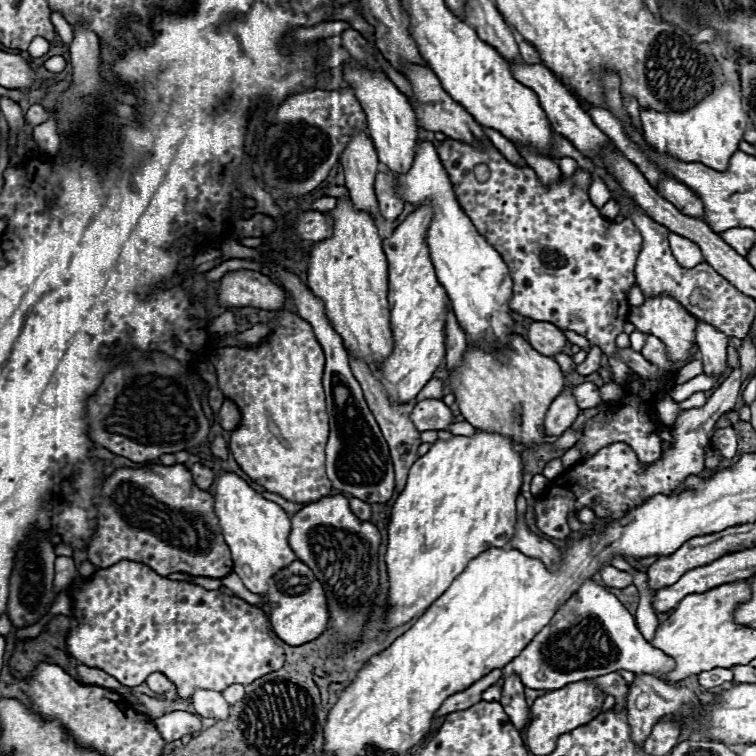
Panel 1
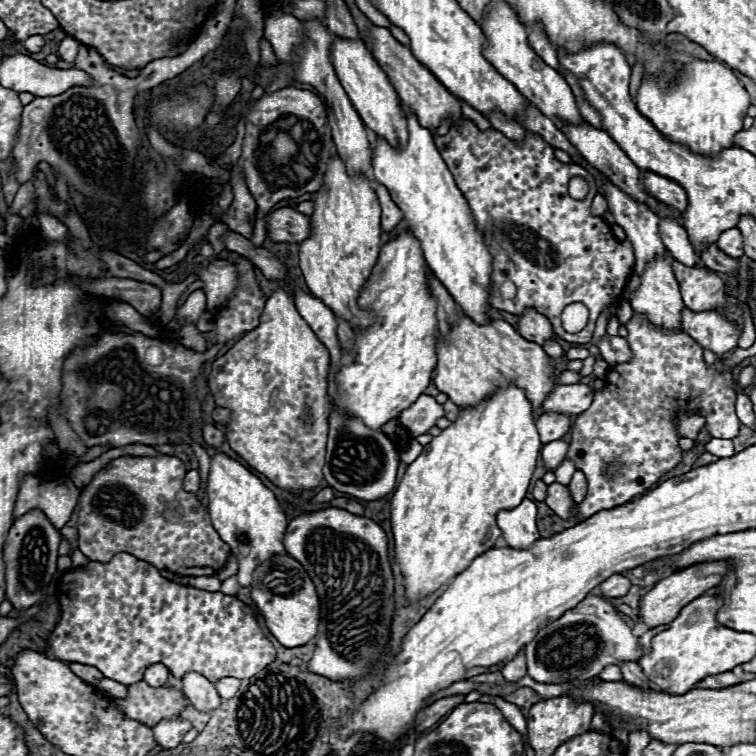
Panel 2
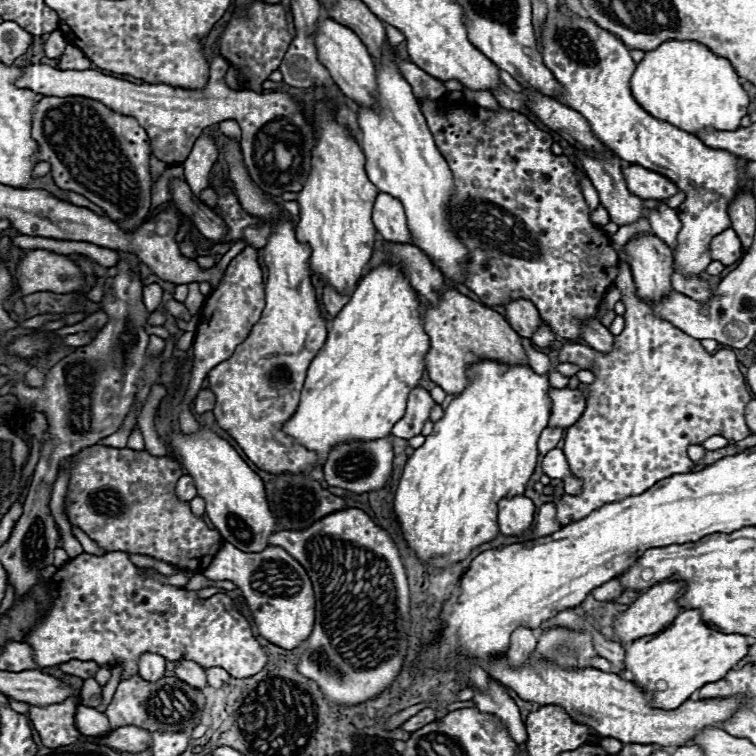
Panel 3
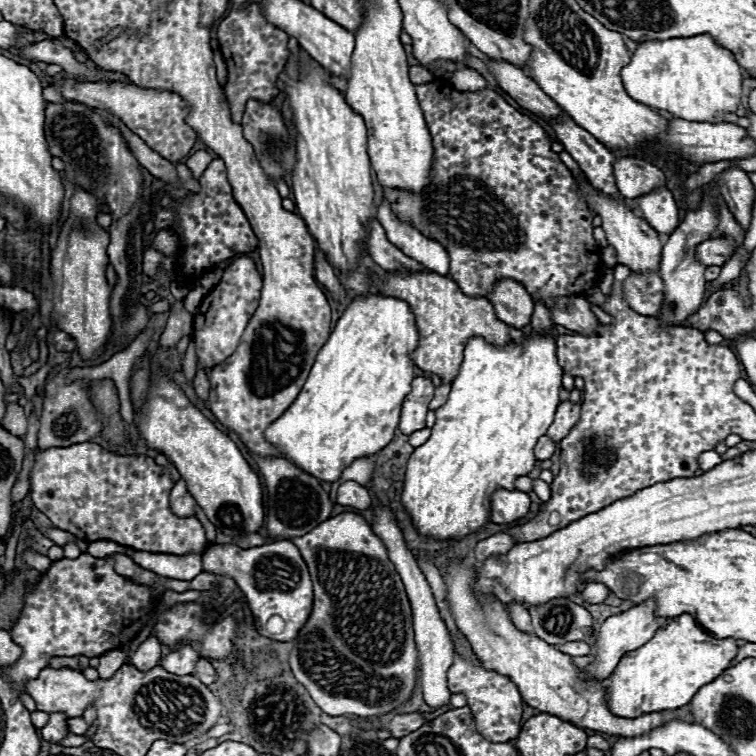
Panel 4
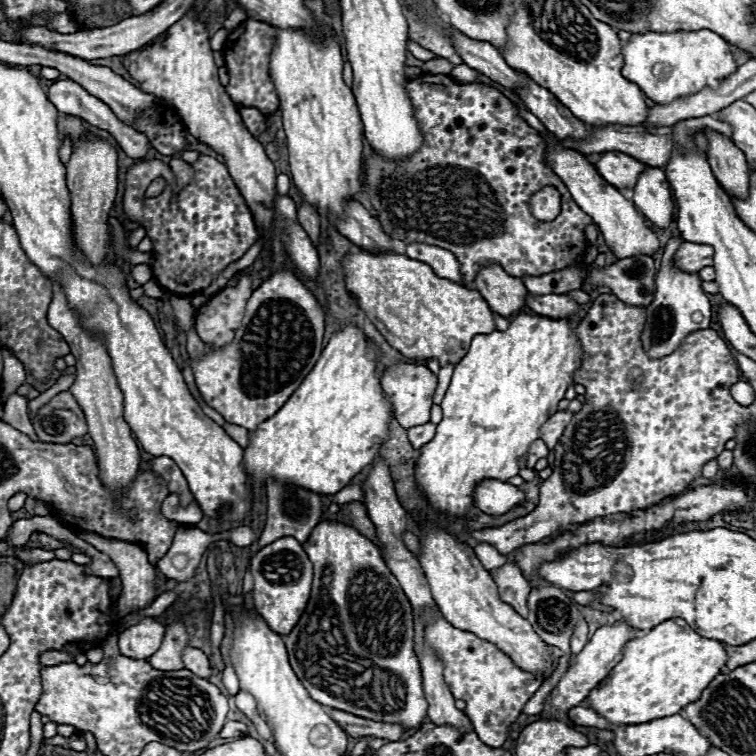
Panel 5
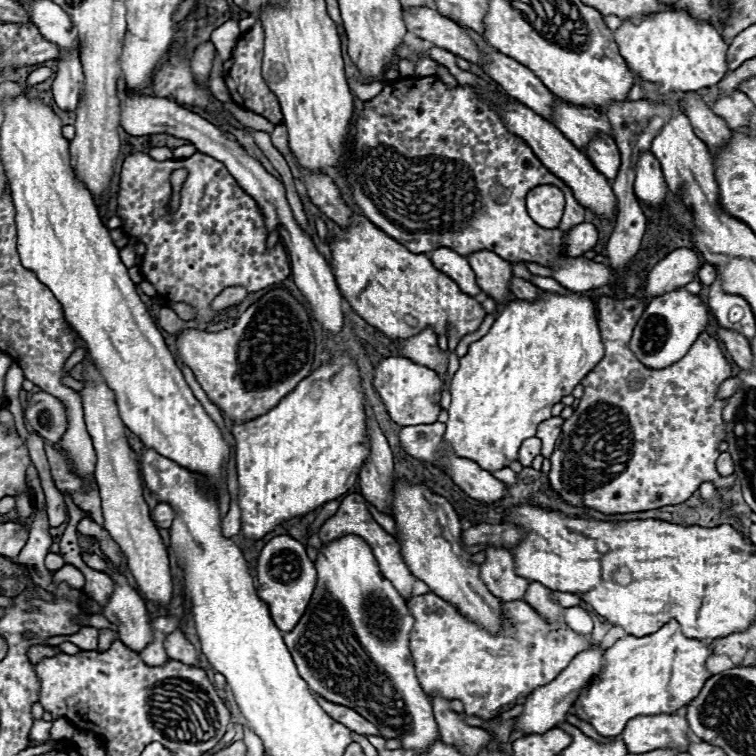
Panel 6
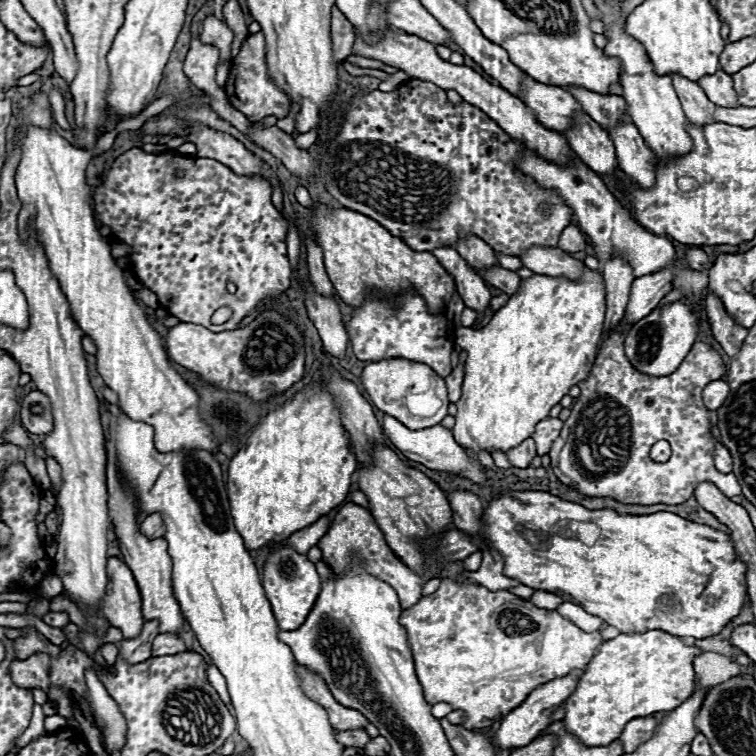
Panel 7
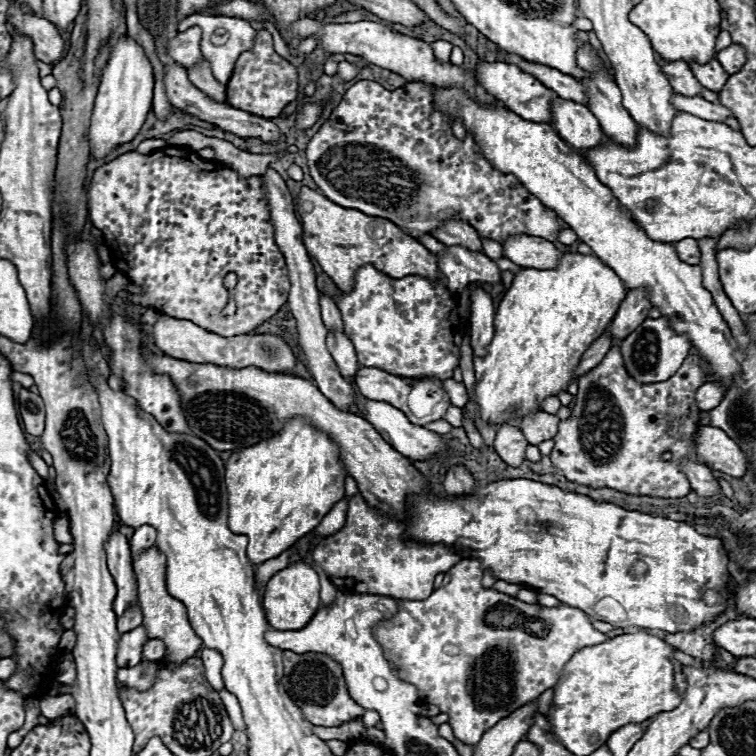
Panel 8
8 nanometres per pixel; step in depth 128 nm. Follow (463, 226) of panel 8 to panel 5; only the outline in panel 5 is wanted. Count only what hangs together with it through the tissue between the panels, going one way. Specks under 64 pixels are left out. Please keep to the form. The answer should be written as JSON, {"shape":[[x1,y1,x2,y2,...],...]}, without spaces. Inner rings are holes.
{"shape":[[498,264,482,268,476,276,476,290,488,302,494,314,510,318,520,310,526,310,526,288,520,278,514,278]]}

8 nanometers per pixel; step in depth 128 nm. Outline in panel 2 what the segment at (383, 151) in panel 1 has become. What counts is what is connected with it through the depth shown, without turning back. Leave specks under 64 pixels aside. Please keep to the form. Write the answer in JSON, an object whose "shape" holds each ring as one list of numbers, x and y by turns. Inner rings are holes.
{"shape":[[336,38,334,46,332,46,332,62,334,62,336,74,346,90,352,106,360,114,366,128,372,130,378,138,386,140,392,148,402,148,402,144,406,144,406,140,408,140,406,114,402,110,402,102,400,102,394,86,390,84,386,72,382,72,382,68,376,64,372,54,366,50,364,42]]}

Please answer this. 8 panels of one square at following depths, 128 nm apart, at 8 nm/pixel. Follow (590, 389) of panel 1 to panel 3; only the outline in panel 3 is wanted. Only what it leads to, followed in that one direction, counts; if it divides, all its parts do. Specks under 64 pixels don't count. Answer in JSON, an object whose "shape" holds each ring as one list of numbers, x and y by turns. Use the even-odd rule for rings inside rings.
{"shape":[[523,338,522,344,524,346,525,352,529,358,529,363,531,368,540,375,548,373,552,367,551,362,547,355,538,352,533,348,530,339],[550,388,550,420,548,426,560,426,568,428,572,426,586,408,586,396,582,390,572,388]]}

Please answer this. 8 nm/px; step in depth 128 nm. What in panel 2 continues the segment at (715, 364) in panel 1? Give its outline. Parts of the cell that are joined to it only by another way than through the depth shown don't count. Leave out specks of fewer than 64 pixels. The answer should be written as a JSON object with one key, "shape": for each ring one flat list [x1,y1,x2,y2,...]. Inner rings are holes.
{"shape":[[684,308,682,326,704,350,712,350,716,356,724,356,738,346,740,330,730,324,718,312,692,312]]}

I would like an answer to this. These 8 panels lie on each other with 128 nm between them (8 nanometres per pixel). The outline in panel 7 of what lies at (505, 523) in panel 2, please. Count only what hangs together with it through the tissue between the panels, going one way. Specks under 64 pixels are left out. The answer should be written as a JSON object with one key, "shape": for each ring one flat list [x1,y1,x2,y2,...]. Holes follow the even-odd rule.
{"shape":[[384,416,382,426,384,426,384,434,390,438,390,442,392,442,406,458,410,458,410,460,414,460,414,462,420,462,420,464,424,464,424,466,430,468,430,470,454,472,454,474,458,474,458,476,464,476,464,478,472,480,472,482,478,484,478,486,486,484,486,474,484,474,482,466,480,466,476,460,472,460,460,444,456,444,456,440,452,438,452,432,450,432,448,428,436,424,436,426,422,428,422,430,410,430,410,428,406,428,402,422,398,422,398,420,392,418,392,416]]}

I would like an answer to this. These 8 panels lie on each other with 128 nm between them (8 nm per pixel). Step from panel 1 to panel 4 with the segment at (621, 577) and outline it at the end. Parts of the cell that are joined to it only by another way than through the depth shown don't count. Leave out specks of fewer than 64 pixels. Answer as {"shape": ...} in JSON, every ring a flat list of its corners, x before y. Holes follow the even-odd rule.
{"shape":[[586,584,586,588,582,590,582,598,590,604,602,604,606,600,606,596,610,594,610,588,606,588,604,584]]}

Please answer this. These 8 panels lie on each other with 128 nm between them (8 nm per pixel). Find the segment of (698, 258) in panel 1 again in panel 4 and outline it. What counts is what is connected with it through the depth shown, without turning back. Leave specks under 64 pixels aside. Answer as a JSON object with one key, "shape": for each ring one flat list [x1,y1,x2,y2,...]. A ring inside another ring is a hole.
{"shape":[[660,188,650,194,644,194,638,198,640,210,644,220,662,236,670,236,678,224,680,224,680,214,676,200,670,190]]}

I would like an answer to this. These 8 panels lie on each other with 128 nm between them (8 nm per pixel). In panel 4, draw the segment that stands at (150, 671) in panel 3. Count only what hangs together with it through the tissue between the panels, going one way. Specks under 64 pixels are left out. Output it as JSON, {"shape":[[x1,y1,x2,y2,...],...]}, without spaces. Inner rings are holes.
{"shape":[[148,638,148,640,144,640,144,642,136,648,136,652,132,654,130,664,136,666,136,668,142,670,142,672,152,670,154,666,158,666,158,660,162,658,160,648,162,648,162,646,160,646,160,642,158,642,156,638]]}

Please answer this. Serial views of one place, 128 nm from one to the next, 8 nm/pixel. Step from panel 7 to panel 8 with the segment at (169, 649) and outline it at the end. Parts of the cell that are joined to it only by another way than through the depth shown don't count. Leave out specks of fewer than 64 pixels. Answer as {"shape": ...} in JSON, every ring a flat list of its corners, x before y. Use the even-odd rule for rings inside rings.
{"shape":[[148,640,144,646,144,658,162,658,164,656,164,644,162,640]]}

